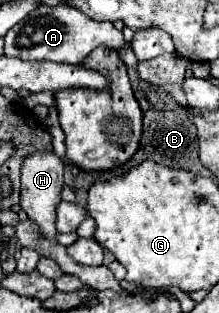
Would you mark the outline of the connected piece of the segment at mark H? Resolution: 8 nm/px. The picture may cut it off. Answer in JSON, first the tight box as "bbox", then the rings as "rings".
{"bbox":[21,152,63,240],"rings":[[[37,152],[27,156],[21,168],[21,208],[27,212],[29,220],[39,228],[41,236],[47,240],[57,240],[55,232],[55,204],[59,204],[63,192],[63,162],[53,152]]]}

